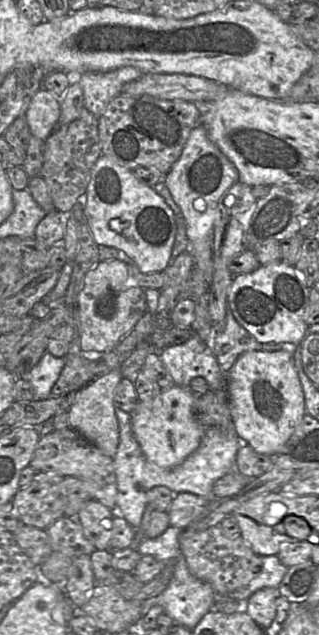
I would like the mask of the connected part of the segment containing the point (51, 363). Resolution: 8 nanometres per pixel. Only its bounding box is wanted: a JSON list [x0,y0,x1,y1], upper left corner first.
[20,351,65,400]

